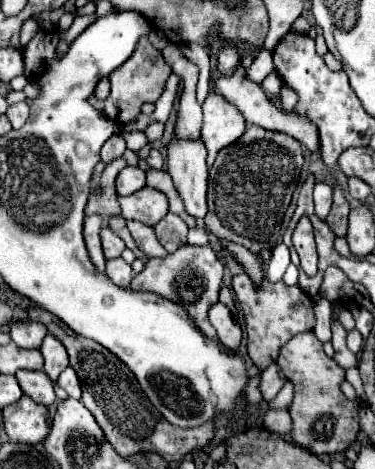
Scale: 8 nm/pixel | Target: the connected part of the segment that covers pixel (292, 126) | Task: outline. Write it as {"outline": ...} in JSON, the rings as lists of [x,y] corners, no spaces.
{"outline":[[[238,67],[234,71],[234,75],[218,77],[214,81],[214,91],[220,93],[230,105],[236,105],[236,109],[244,115],[244,119],[246,119],[248,125],[260,125],[260,127],[270,129],[270,131],[288,133],[290,137],[294,137],[296,141],[300,141],[306,149],[318,151],[318,129],[316,129],[316,125],[310,123],[310,121],[306,121],[306,117],[296,117],[296,113],[292,113],[292,111],[284,111],[280,107],[274,107],[272,101],[268,99],[268,95],[262,91],[262,87],[246,79],[242,67]]]}

